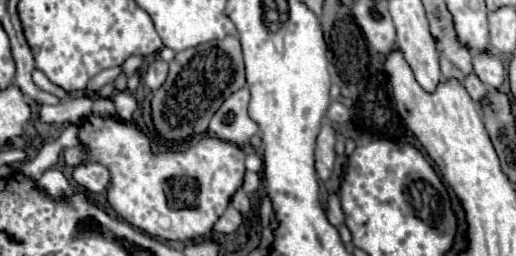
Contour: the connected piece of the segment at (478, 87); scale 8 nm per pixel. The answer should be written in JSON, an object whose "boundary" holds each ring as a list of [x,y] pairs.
{"boundary":[[[469,73],[469,75],[465,77],[463,85],[465,85],[465,89],[469,91],[469,95],[471,95],[471,99],[473,99],[473,101],[479,101],[479,99],[481,99],[481,95],[485,95],[485,91],[487,91],[485,83],[483,83],[481,79],[477,79],[477,75],[475,75],[475,73]]]}

